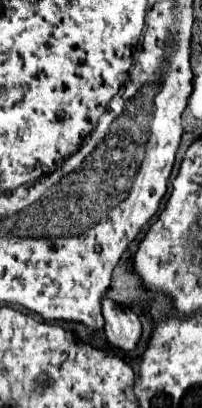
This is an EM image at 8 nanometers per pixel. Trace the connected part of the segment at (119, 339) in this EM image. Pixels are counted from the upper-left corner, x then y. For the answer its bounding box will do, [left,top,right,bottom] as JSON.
[102,299,142,351]

